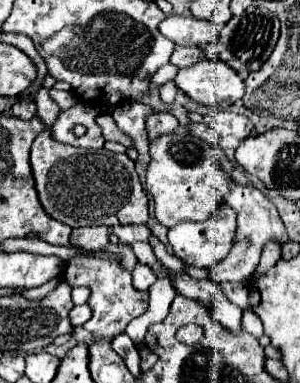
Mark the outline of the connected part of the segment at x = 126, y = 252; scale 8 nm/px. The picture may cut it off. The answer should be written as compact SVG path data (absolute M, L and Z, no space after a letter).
M119 243L119 245L109 245L107 251L109 251L109 253L121 253L121 255L123 255L121 265L123 265L125 269L133 269L135 263L137 263L137 257L135 257L135 253L129 249L129 245L123 245L123 243Z

